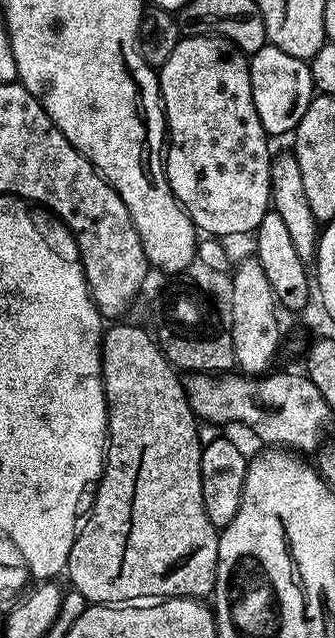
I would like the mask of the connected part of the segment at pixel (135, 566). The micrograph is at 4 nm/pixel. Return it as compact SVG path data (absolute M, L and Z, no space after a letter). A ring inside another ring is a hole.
M119 321L114 325L108 326L103 333L103 392L107 398L107 441L105 444L105 462L103 465L103 474L99 476L99 482L94 488L95 504L91 507L91 516L82 524L81 530L76 534L73 541L73 549L69 553L69 561L67 562L67 570L65 572L66 578L71 578L70 586L77 593L81 593L81 597L87 599L88 604L91 605L127 605L132 601L162 601L165 599L198 599L200 601L206 600L208 596L214 592L215 589L215 574L219 566L217 565L217 549L219 548L219 531L209 521L206 516L205 502L202 501L202 453L204 446L198 441L198 426L195 414L191 411L191 406L187 400L187 388L184 380L181 378L180 372L172 367L169 360L163 355L163 351L158 343L155 342L152 332L146 326L134 327L131 323L123 323L127 321Z

